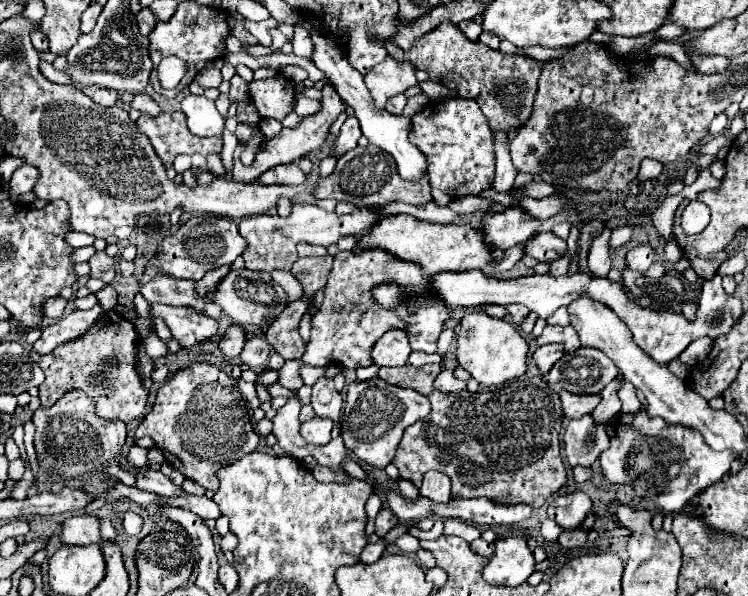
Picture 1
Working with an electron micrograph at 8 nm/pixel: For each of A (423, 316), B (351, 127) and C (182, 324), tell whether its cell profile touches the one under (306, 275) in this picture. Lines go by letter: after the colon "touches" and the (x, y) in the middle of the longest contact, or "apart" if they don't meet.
A: touches (330, 271)
B: apart
C: apart

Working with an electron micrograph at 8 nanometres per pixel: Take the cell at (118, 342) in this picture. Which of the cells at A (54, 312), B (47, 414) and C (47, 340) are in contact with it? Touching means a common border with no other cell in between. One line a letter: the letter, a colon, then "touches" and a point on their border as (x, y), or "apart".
A: apart
B: touches (93, 402)
C: touches (68, 341)

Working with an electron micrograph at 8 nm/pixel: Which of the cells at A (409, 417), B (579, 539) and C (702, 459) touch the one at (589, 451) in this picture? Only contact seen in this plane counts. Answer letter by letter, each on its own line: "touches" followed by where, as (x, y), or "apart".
A: apart
B: apart
C: touches (609, 441)

